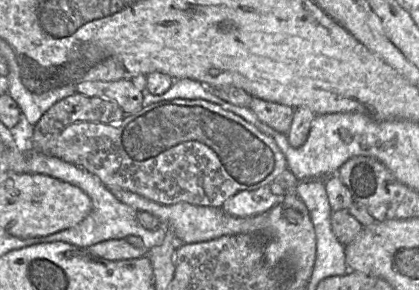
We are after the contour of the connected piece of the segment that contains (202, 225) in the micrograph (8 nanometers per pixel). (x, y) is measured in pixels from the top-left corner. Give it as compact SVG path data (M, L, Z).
M122 188L108 189L119 201L132 207L137 212L148 212L158 218L165 229L171 229L176 238L186 244L206 242L225 235L264 234L267 229L267 213L238 218L229 215L222 208L198 206L186 202L163 205Z

